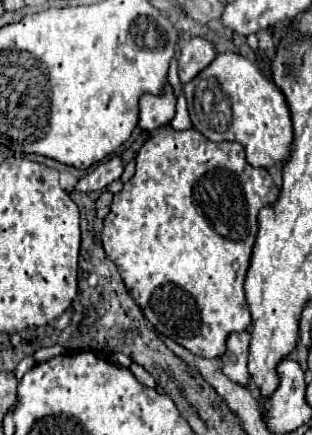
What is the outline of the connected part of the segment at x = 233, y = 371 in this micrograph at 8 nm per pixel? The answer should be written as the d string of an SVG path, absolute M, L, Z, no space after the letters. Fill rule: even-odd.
M233 333L227 339L227 353L221 357L223 361L223 373L247 387L247 383L251 381L251 373L247 369L247 357L249 357L249 343L251 343L251 333Z

